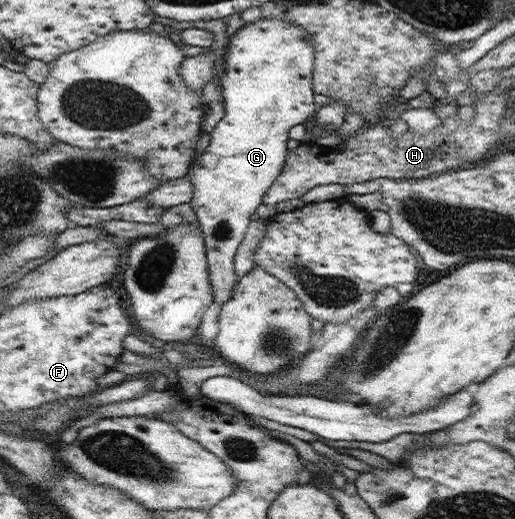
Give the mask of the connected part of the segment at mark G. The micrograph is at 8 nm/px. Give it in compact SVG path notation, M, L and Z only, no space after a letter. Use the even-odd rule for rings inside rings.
M263 18L245 24L229 37L230 46L223 55L224 73L219 80L223 88L225 114L212 132L210 144L204 149L188 178L194 184L194 195L190 205L199 219L204 237L208 273L213 302L226 304L237 285L234 256L240 242L244 241L250 216L263 203L266 190L282 173L287 156L288 132L294 125L303 123L317 110L314 103L313 69L314 46L310 34L298 24L286 18Z

